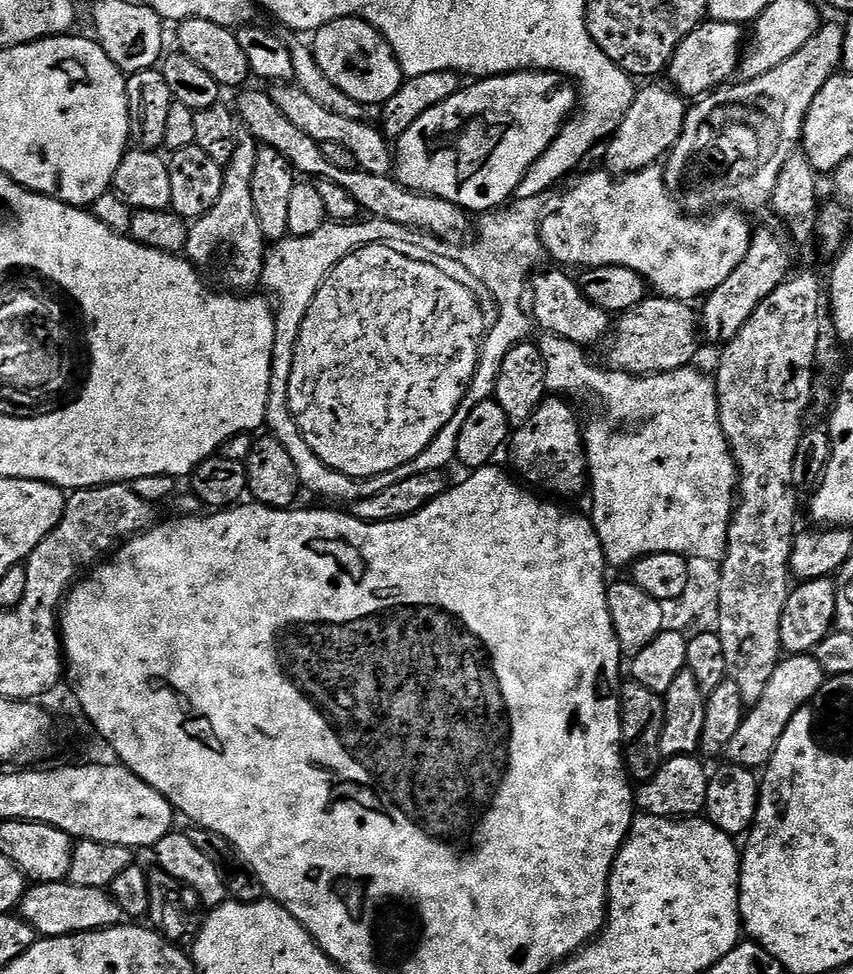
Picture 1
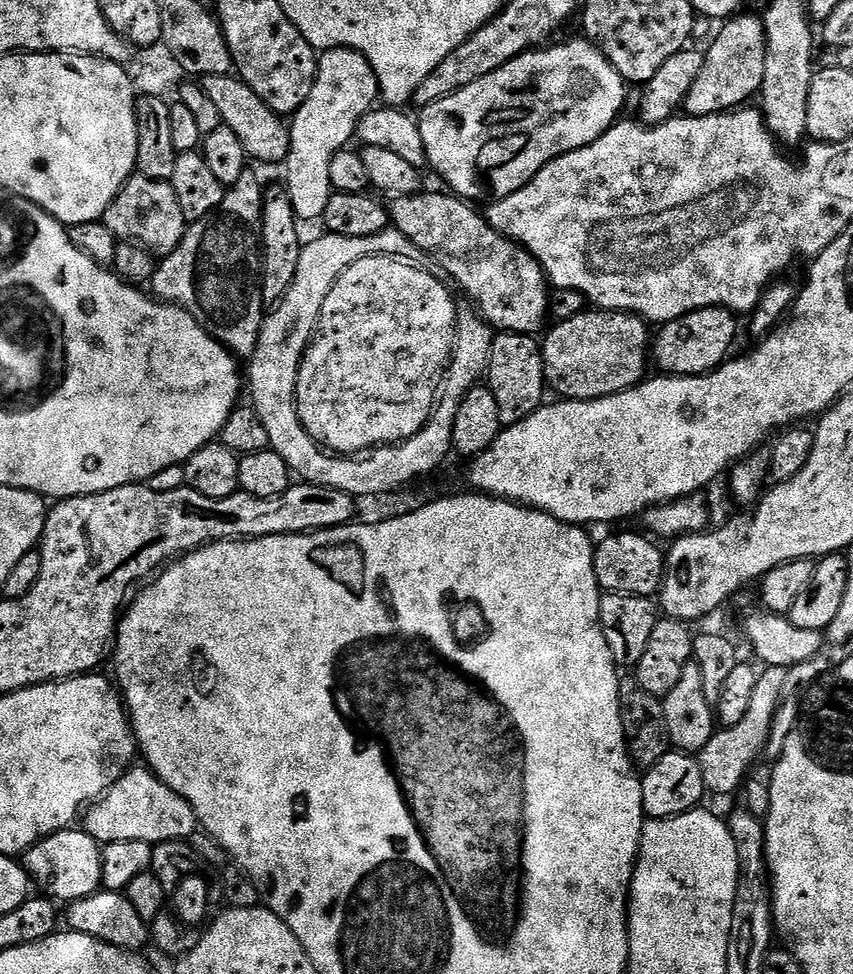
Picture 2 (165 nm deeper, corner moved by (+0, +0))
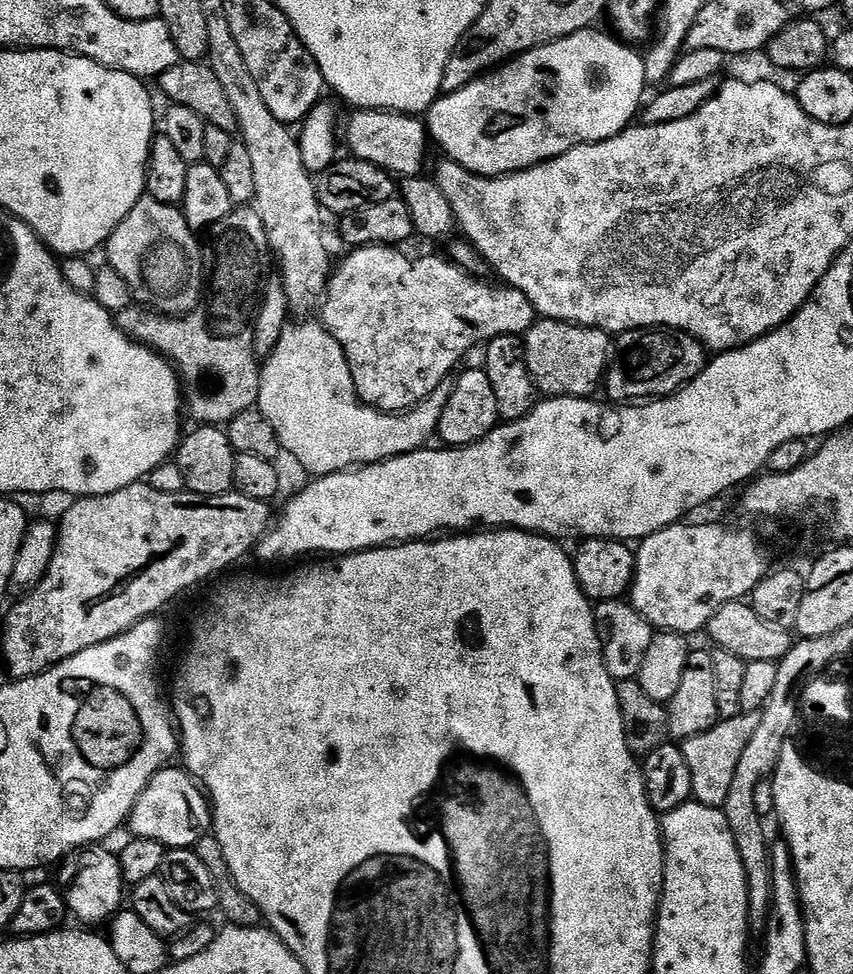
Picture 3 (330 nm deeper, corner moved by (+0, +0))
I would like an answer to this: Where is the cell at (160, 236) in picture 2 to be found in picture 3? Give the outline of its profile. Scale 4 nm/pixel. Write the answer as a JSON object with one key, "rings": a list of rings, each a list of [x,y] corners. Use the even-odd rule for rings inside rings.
{"rings":[[[146,194],[136,203],[134,210],[118,222],[114,234],[110,234],[106,245],[108,252],[107,267],[118,270],[118,274],[128,284],[128,289],[135,303],[163,316],[185,316],[193,312],[202,303],[206,292],[206,269],[204,253],[197,233],[186,222],[183,211],[175,204],[163,204]]]}

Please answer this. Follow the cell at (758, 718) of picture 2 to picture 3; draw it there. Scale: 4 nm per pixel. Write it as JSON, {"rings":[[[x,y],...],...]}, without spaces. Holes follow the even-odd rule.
{"rings":[[[741,712],[740,715],[721,720],[710,730],[694,734],[694,738],[683,741],[686,766],[690,766],[692,800],[711,808],[723,809],[726,794],[730,794],[730,785],[734,782],[734,770],[738,770],[738,761],[758,727],[759,712]]]}

